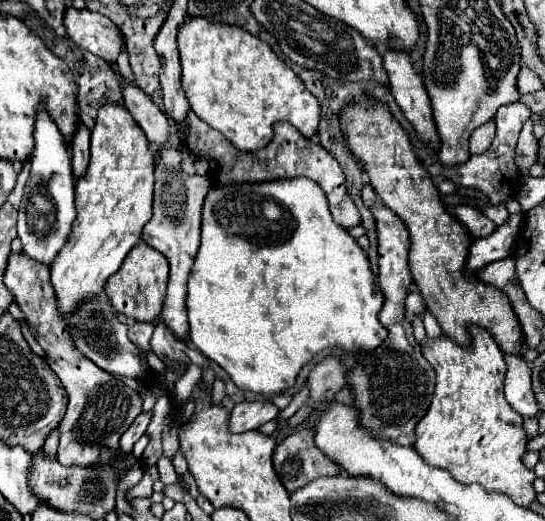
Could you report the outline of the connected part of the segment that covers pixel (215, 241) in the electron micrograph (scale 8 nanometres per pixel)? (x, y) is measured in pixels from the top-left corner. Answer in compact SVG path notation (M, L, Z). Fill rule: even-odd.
M307 177L283 179L271 183L231 183L231 185L211 185L203 203L203 223L201 223L201 245L195 255L195 263L187 281L187 313L189 313L189 337L197 349L215 359L233 379L239 389L247 389L263 395L277 395L293 387L297 373L305 363L313 359L313 353L321 353L331 347L341 347L345 351L373 351L387 337L385 327L379 323L377 315L383 307L383 293L375 283L365 251L349 235L347 229L337 225L327 207L327 197L317 183Z

